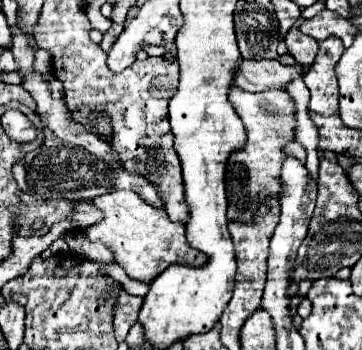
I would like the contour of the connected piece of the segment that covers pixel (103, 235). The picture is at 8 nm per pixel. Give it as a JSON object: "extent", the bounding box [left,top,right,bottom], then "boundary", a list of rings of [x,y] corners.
{"extent":[83,191,207,283],"boundary":[[[113,191],[113,193],[105,193],[105,195],[99,195],[99,197],[91,199],[91,203],[99,211],[103,211],[103,219],[97,221],[95,225],[83,229],[83,235],[89,241],[101,241],[103,245],[107,245],[113,251],[113,255],[117,257],[117,263],[127,271],[127,275],[131,279],[137,279],[137,281],[143,281],[143,283],[151,283],[171,263],[203,265],[203,261],[207,261],[201,251],[193,249],[187,243],[187,239],[185,239],[185,225],[183,223],[169,221],[169,217],[167,217],[167,213],[163,209],[157,209],[157,207],[145,203],[137,193],[131,193],[131,191]]]}

